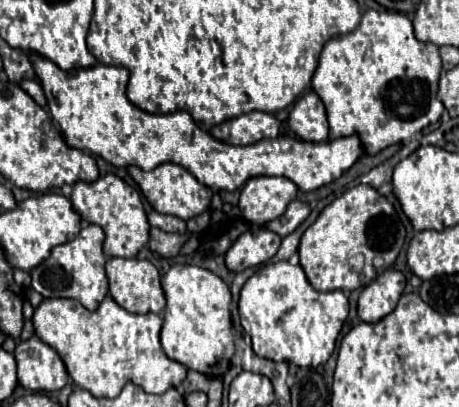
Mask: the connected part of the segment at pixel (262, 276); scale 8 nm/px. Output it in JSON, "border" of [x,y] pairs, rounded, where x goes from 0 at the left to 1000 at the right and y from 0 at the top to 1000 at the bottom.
{"border":[[[625,639],[582,649],[564,658],[525,708],[525,737],[519,742],[525,799],[545,823],[549,857],[569,880],[586,880],[595,889],[643,889],[647,899],[695,899],[708,894],[721,865],[730,860],[734,826],[747,806],[747,791],[760,771],[756,727],[739,713],[730,717],[691,717],[669,693],[669,678],[651,649],[630,649]]]}

